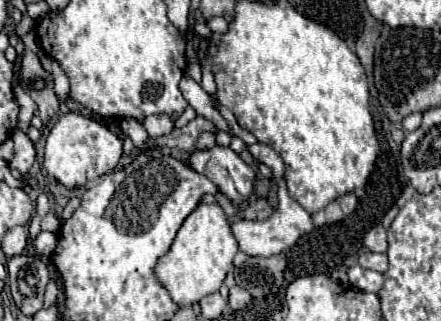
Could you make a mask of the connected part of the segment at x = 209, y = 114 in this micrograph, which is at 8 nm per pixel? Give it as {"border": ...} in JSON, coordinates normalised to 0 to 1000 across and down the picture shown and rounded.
{"border":[[[417,234],[413,252],[408,252],[408,277],[413,277],[413,290],[417,290],[417,308],[431,321],[431,333],[440,333],[440,346],[444,346],[449,358],[458,358],[463,371],[476,371],[476,377],[490,389],[490,402],[517,408],[517,383],[512,383],[508,364],[494,352],[494,340],[485,340],[472,290],[467,290],[444,252],[435,252],[426,234]]]}

